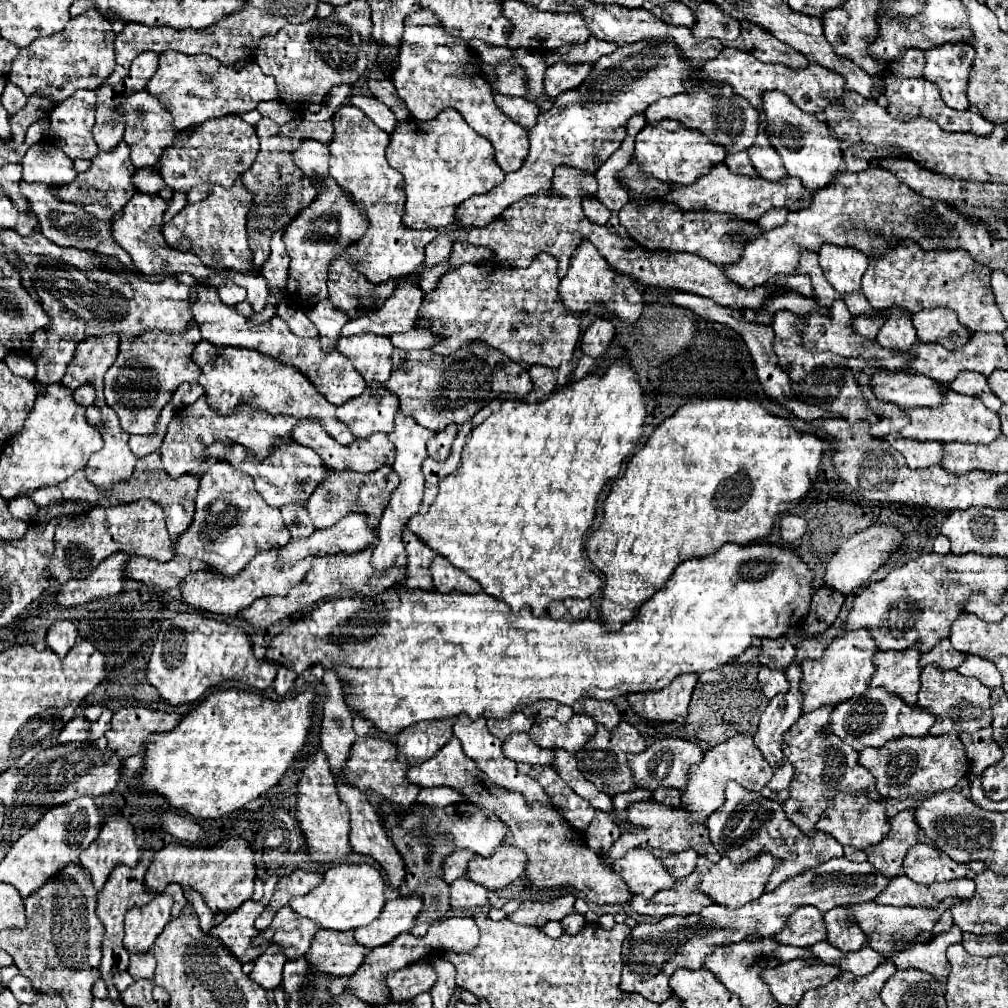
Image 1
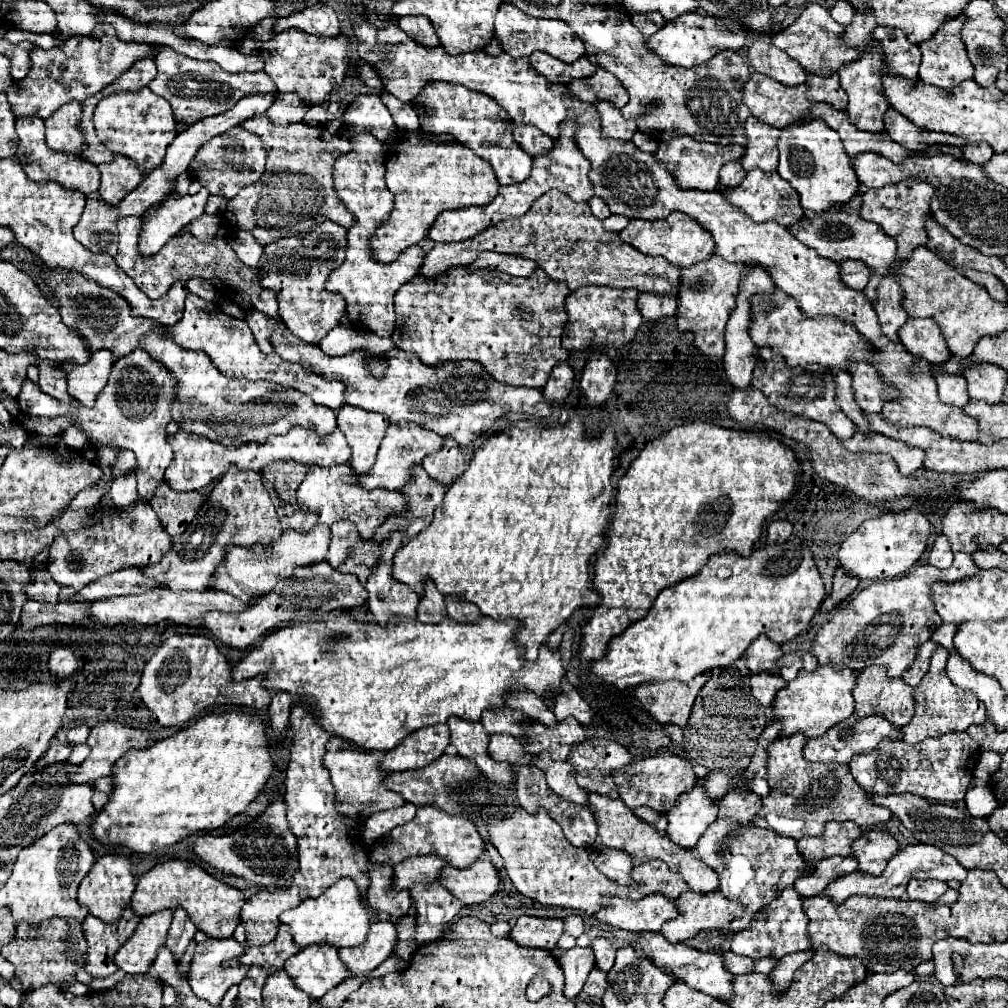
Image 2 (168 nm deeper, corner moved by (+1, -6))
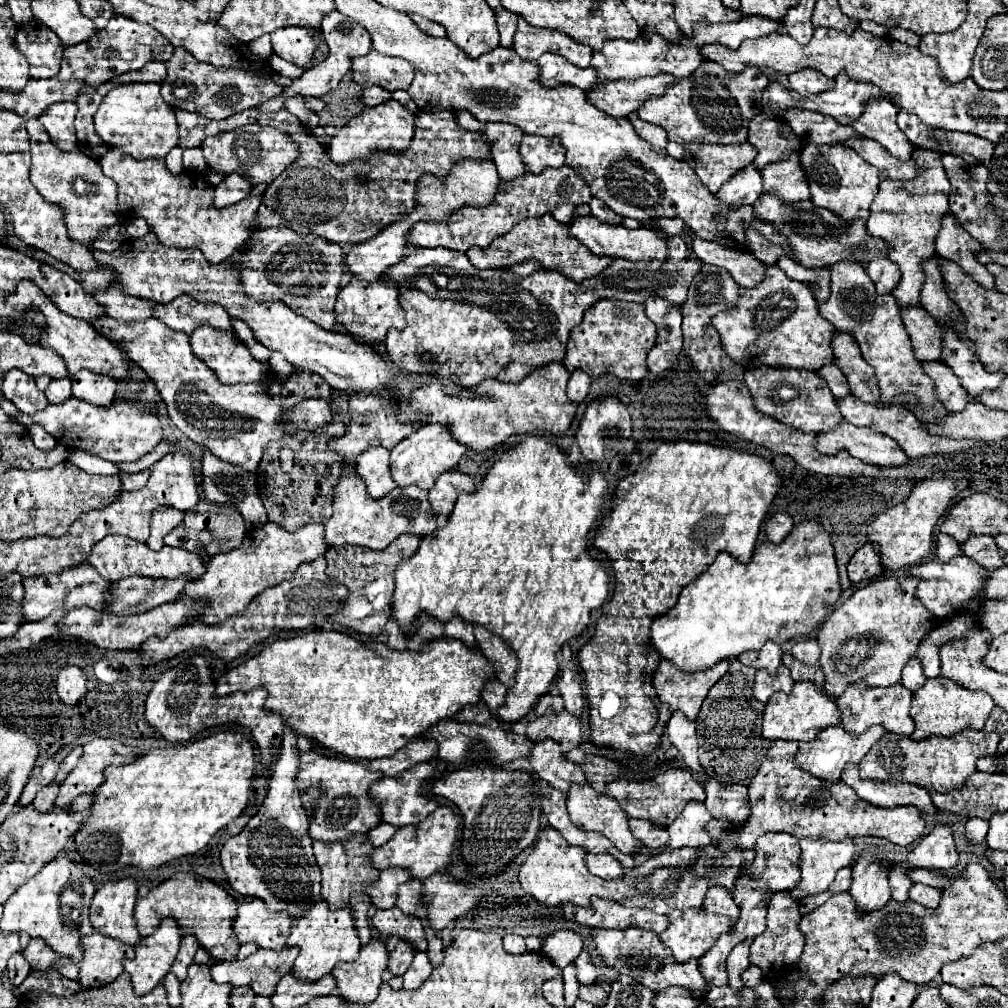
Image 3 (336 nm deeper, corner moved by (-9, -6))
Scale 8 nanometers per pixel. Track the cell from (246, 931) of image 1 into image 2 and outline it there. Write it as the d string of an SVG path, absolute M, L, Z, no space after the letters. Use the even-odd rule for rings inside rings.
M228 937L228 939L206 939L202 943L196 945L196 953L192 957L192 963L190 963L190 971L188 971L188 981L190 981L190 987L192 991L200 997L200 999L206 999L210 1001L212 1005L220 1003L220 999L224 997L224 993L228 991L230 985L234 983L240 983L246 973L248 973L248 965L238 965L238 967L224 967L222 963L226 959L236 959L238 955L244 953L244 945L240 941L236 941L234 937Z

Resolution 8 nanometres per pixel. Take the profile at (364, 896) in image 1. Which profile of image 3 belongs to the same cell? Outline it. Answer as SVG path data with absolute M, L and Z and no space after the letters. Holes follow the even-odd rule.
M320 901L308 915L300 917L292 925L292 933L286 941L288 947L298 947L300 955L292 967L292 975L300 981L318 981L332 971L332 967L340 961L352 961L360 953L360 937L356 935L356 927L352 927L352 911L328 909L328 903Z

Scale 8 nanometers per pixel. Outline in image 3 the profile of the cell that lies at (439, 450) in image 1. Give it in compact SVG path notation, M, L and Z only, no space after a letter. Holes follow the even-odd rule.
M448 471L444 475L440 475L434 483L434 487L430 489L430 505L434 509L434 515L450 515L454 505L456 505L456 499L462 491L474 491L474 479L464 475L464 473L458 473L458 471Z

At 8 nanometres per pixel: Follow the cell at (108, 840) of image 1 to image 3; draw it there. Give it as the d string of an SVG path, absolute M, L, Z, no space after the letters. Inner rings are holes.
M108 881L94 895L90 905L90 923L96 933L118 939L126 945L138 945L140 935L134 921L136 881Z

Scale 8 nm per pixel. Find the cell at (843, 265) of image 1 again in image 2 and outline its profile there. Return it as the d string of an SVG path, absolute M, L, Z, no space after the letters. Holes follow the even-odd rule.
M848 259L848 261L842 261L838 267L840 267L840 279L846 287L856 291L862 291L866 287L870 271L866 271L866 265L862 261Z

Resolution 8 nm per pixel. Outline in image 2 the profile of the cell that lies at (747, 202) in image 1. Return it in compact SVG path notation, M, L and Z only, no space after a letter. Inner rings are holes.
M748 171L748 175L742 179L742 183L738 187L720 187L718 189L720 195L734 207L742 209L752 221L756 223L766 223L766 221L774 221L778 225L790 227L794 223L798 223L798 219L804 217L804 209L800 205L800 195L798 191L794 191L794 187L782 179L778 173L774 175L766 175L764 171Z

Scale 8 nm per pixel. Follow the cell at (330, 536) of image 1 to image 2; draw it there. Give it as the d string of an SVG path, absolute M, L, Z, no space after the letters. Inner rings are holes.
M316 525L308 533L294 533L294 531L284 531L278 543L274 543L272 553L268 555L264 547L230 547L230 555L226 555L226 563L218 567L218 575L214 577L214 589L226 591L240 601L250 599L250 595L256 593L270 593L278 581L284 581L292 575L296 567L310 567L316 563L322 563L326 557L330 545L330 527L326 525Z

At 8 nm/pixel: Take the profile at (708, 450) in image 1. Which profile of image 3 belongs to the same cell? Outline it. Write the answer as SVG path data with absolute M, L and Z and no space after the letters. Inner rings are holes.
M688 441L660 445L654 455L640 463L632 477L624 477L618 483L614 503L594 533L594 547L606 553L606 559L612 563L614 593L602 605L604 615L596 623L594 637L578 653L588 689L590 741L596 747L620 749L630 757L646 757L656 749L660 741L632 741L632 737L654 731L660 717L658 697L652 687L652 675L660 663L660 655L648 641L650 625L676 605L682 587L704 573L718 553L726 551L738 561L750 561L760 525L778 491L780 475L776 475L766 459L744 451Z

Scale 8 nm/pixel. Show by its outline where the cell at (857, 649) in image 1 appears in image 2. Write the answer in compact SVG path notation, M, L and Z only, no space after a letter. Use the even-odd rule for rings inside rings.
M828 663L824 667L818 667L816 671L800 669L798 677L790 681L782 691L778 691L774 707L772 707L774 717L782 719L784 723L782 735L804 733L808 737L820 737L832 725L852 715L854 713L854 697L852 697L854 685L856 685L856 671L852 671L850 667L838 669L832 663Z

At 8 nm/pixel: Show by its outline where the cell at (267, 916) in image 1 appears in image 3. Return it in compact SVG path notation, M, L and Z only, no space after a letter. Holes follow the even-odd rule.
M246 899L238 905L232 929L240 945L256 943L262 949L282 951L286 947L292 919L288 915L272 913L260 899Z

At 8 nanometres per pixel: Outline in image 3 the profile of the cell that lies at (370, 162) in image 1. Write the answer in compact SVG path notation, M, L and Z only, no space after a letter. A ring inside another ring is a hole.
M352 277L352 281L344 289L340 289L334 311L336 311L336 323L344 325L346 333L352 339L356 339L358 343L366 343L366 345L384 343L386 331L390 327L394 329L406 327L406 317L398 303L398 287L390 279L378 279L374 283L364 283Z

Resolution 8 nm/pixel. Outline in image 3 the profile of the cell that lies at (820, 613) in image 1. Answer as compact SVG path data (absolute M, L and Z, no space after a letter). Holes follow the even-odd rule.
M866 543L860 551L856 551L856 555L848 563L848 577L852 583L880 577L882 571L884 567L882 567L876 543Z

